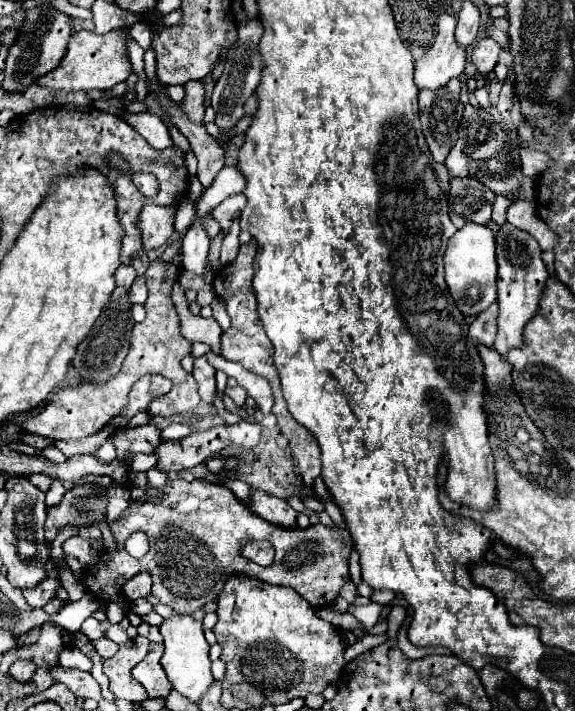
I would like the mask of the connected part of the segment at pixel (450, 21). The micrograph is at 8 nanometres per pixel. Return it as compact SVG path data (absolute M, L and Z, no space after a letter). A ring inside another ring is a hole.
M448 12L438 16L438 36L430 46L428 54L416 62L414 82L418 88L440 88L450 78L460 76L466 66L466 50L456 42L454 36L456 18Z

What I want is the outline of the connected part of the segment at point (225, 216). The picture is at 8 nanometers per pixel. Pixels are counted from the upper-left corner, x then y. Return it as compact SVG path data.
M236 194L236 196L226 198L218 208L214 208L212 216L220 222L220 226L222 226L222 232L224 232L224 234L228 234L228 230L230 230L232 222L240 216L240 210L242 210L244 206L246 206L246 198L244 198L242 194Z

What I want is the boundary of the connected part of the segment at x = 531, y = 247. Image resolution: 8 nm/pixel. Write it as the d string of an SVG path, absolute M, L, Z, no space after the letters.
M504 224L496 236L496 260L498 260L498 336L494 350L506 358L512 348L520 348L524 342L524 326L540 308L540 298L546 288L548 270L542 262L542 250L538 242L524 230Z

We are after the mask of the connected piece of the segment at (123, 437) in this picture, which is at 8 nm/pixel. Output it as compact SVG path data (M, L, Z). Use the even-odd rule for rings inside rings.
M144 424L144 426L138 426L138 428L128 426L128 428L120 430L114 436L114 446L116 446L118 460L122 460L126 452L132 452L132 454L138 454L138 452L152 454L154 448L160 442L162 442L160 430L156 426L152 426L152 424Z

